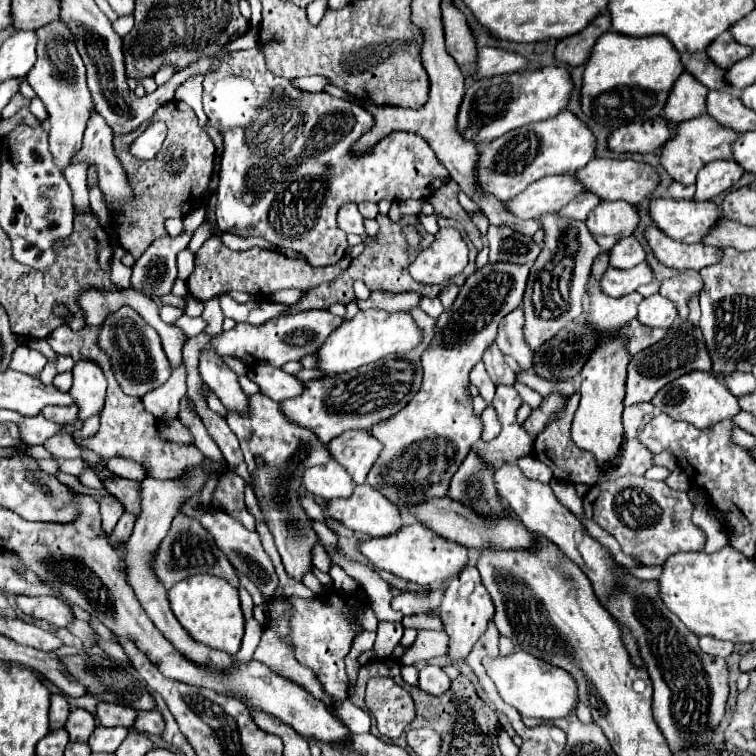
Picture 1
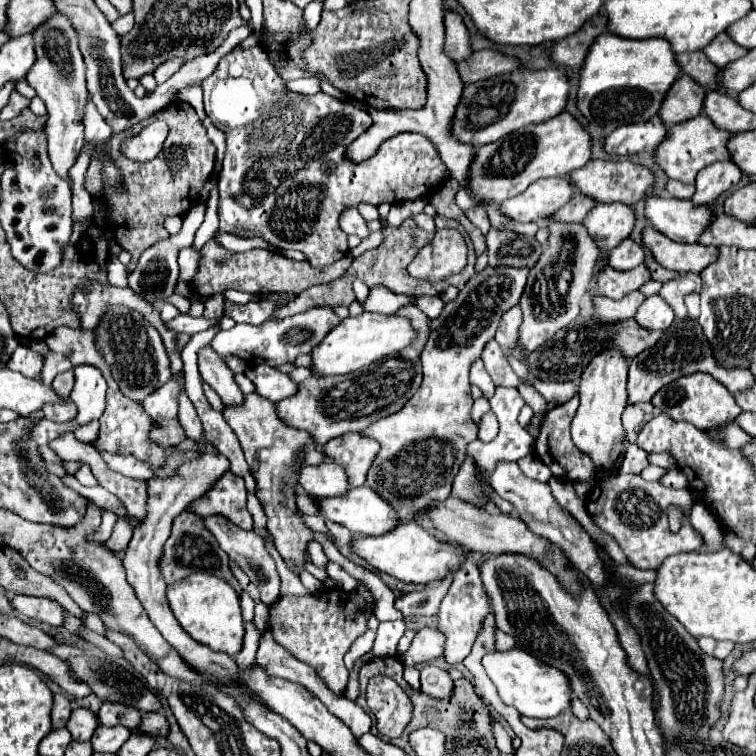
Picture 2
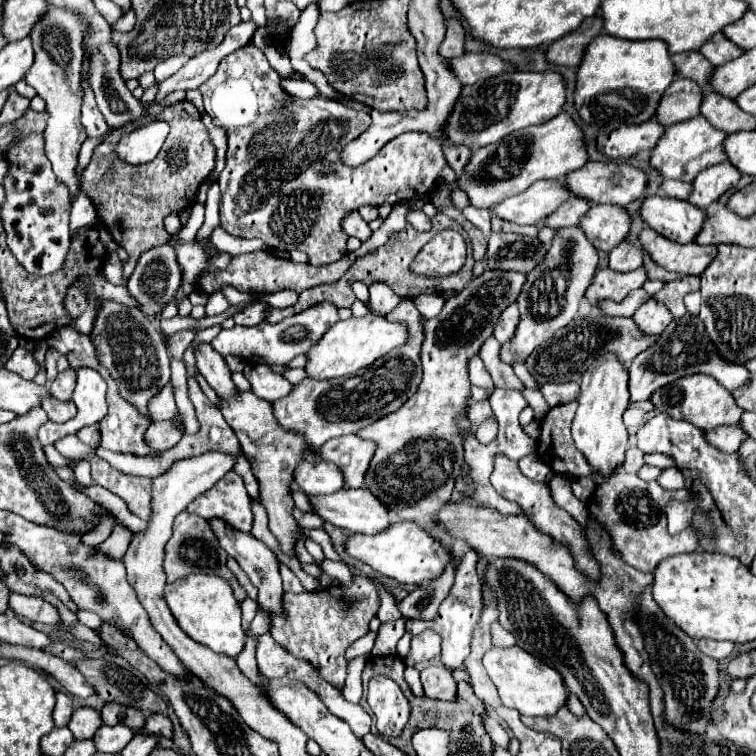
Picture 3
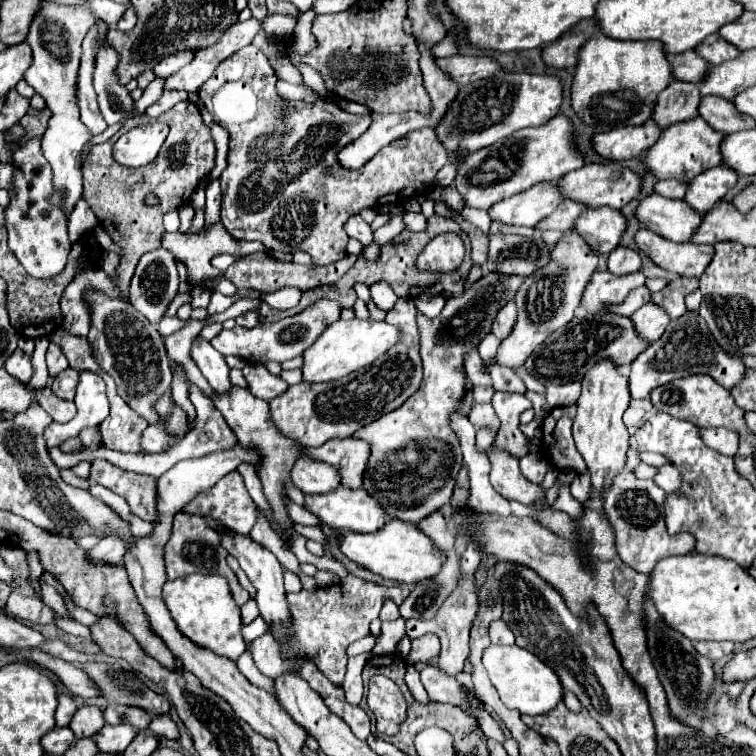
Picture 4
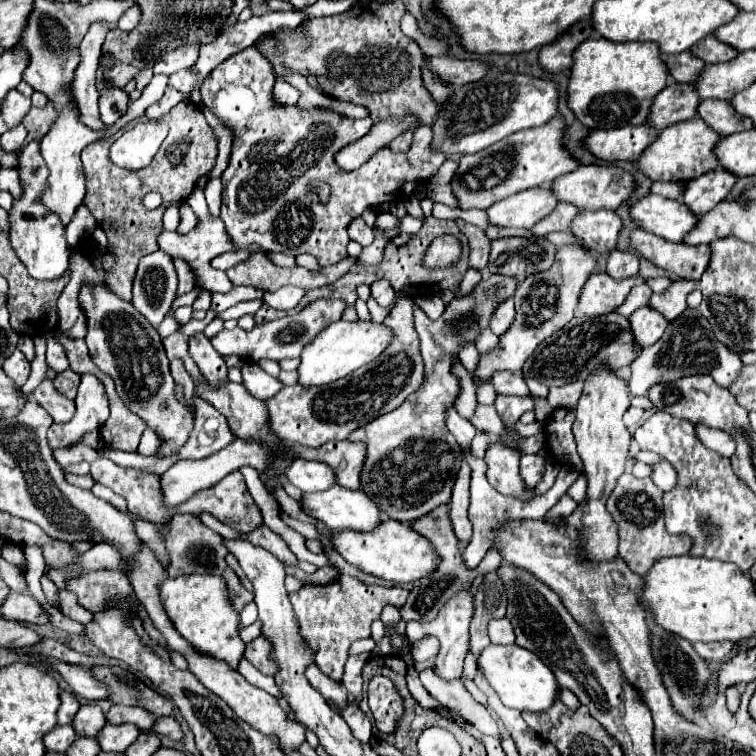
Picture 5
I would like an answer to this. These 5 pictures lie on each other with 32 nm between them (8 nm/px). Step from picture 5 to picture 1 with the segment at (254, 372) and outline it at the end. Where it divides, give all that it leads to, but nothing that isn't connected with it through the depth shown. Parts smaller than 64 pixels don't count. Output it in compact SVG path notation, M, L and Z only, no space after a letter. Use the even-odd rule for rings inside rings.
M260 364L248 370L248 378L260 386L262 394L276 402L290 400L292 396L300 396L300 392L304 392L304 382L284 372L282 368L274 368L270 364Z

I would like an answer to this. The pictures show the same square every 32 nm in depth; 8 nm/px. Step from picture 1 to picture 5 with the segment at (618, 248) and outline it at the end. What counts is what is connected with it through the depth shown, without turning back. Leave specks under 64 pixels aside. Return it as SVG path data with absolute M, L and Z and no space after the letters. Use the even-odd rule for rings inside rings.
M612 250L608 256L608 274L616 280L620 278L628 278L628 276L636 276L638 274L638 266L640 266L640 258L634 252L626 252L626 250Z

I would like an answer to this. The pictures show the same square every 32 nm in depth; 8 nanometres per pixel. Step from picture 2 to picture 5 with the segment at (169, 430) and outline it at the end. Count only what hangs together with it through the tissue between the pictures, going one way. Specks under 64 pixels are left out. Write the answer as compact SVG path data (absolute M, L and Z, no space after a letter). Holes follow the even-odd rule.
M146 428L144 434L142 434L142 442L140 442L140 454L144 454L144 456L156 454L158 448L160 448L160 444L162 444L160 434L152 432L152 428Z

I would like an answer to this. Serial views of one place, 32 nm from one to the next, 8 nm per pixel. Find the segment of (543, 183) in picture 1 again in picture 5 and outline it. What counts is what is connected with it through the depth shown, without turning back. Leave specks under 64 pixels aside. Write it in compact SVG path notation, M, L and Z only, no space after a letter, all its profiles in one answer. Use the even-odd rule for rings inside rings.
M540 186L532 190L518 192L508 196L496 204L492 204L486 212L490 224L498 226L514 226L514 228L532 228L538 220L548 216L552 208L556 208L558 200L552 196L550 186Z

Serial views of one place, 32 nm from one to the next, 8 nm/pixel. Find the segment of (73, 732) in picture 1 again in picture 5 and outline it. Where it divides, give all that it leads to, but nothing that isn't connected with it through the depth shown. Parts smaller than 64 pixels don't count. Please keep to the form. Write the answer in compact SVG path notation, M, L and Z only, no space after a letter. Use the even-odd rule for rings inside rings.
M86 704L86 706L80 706L80 710L76 712L72 728L78 736L96 736L104 724L106 724L106 718L100 706Z

